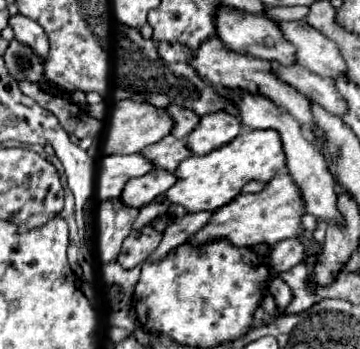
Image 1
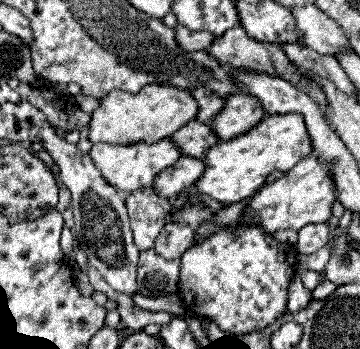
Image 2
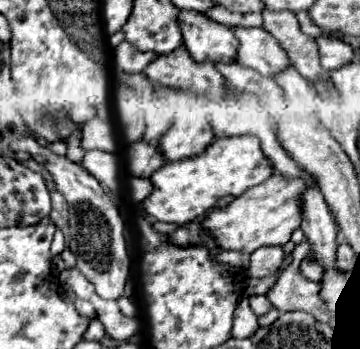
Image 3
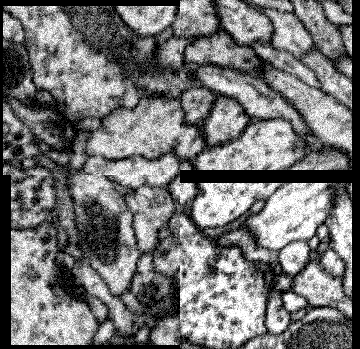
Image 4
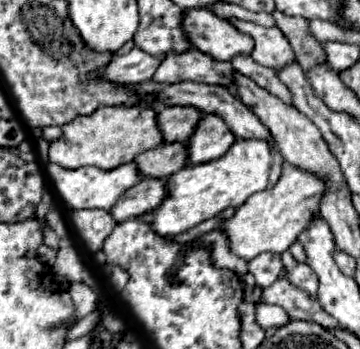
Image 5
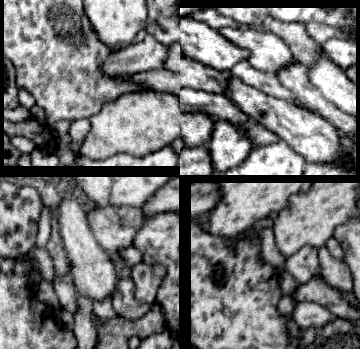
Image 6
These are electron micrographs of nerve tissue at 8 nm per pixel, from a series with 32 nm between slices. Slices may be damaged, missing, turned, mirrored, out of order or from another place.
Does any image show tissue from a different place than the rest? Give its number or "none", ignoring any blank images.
none

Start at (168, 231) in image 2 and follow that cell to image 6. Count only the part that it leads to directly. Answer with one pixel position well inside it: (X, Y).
(148, 278)

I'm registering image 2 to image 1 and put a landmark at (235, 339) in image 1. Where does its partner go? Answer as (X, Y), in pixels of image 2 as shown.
(266, 324)

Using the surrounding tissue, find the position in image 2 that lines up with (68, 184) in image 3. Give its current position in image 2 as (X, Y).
(77, 176)

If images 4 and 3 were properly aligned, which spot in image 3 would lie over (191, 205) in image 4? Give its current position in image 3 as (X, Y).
(149, 202)

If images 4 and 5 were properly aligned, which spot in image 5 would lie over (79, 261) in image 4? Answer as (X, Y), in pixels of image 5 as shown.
(62, 254)

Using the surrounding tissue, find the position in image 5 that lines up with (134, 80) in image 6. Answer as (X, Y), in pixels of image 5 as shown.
(112, 92)

